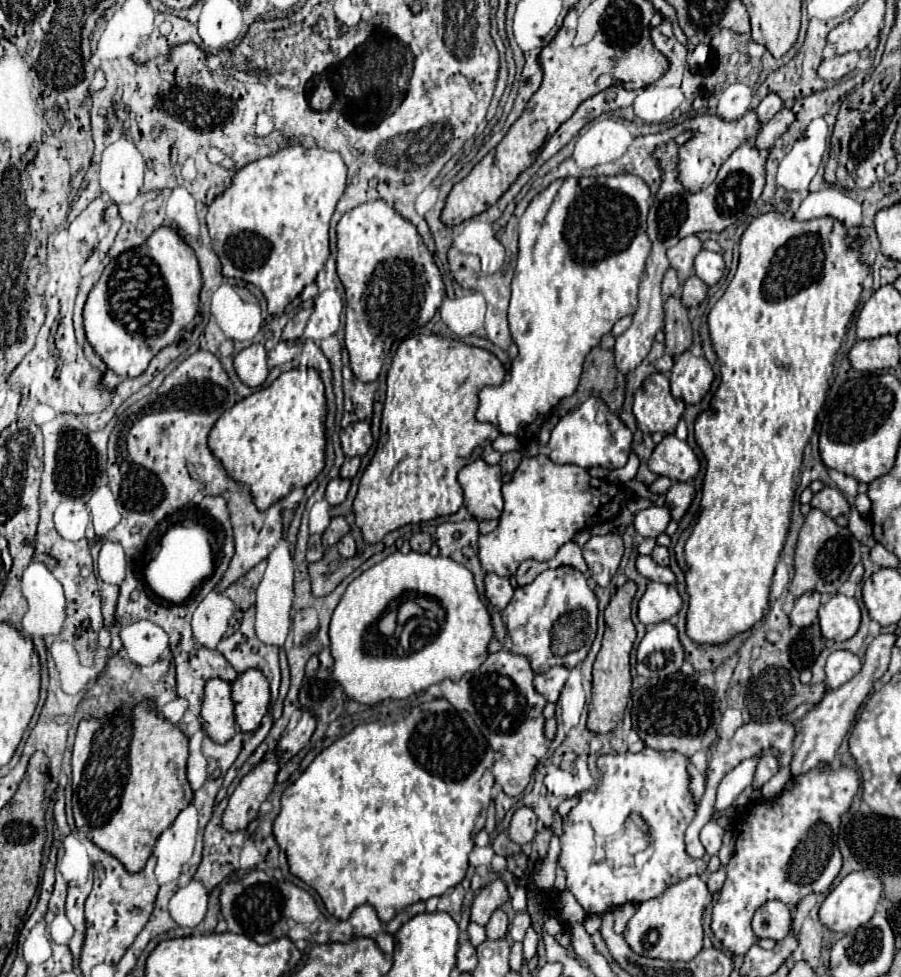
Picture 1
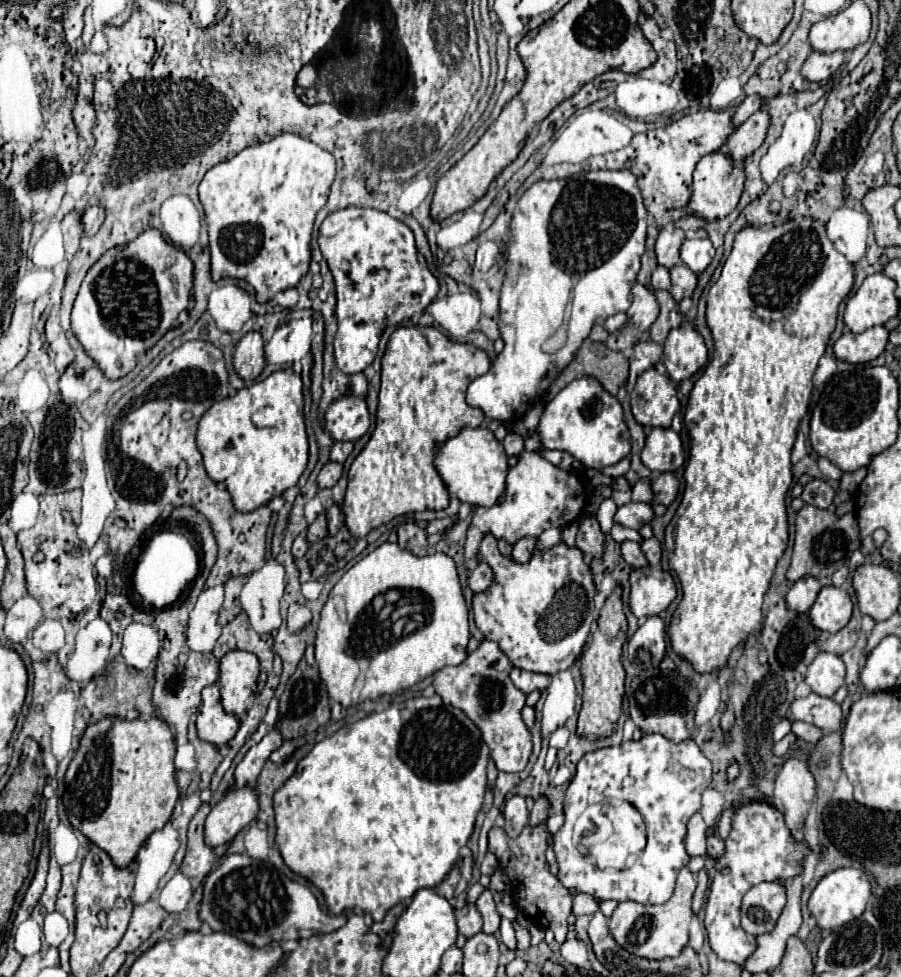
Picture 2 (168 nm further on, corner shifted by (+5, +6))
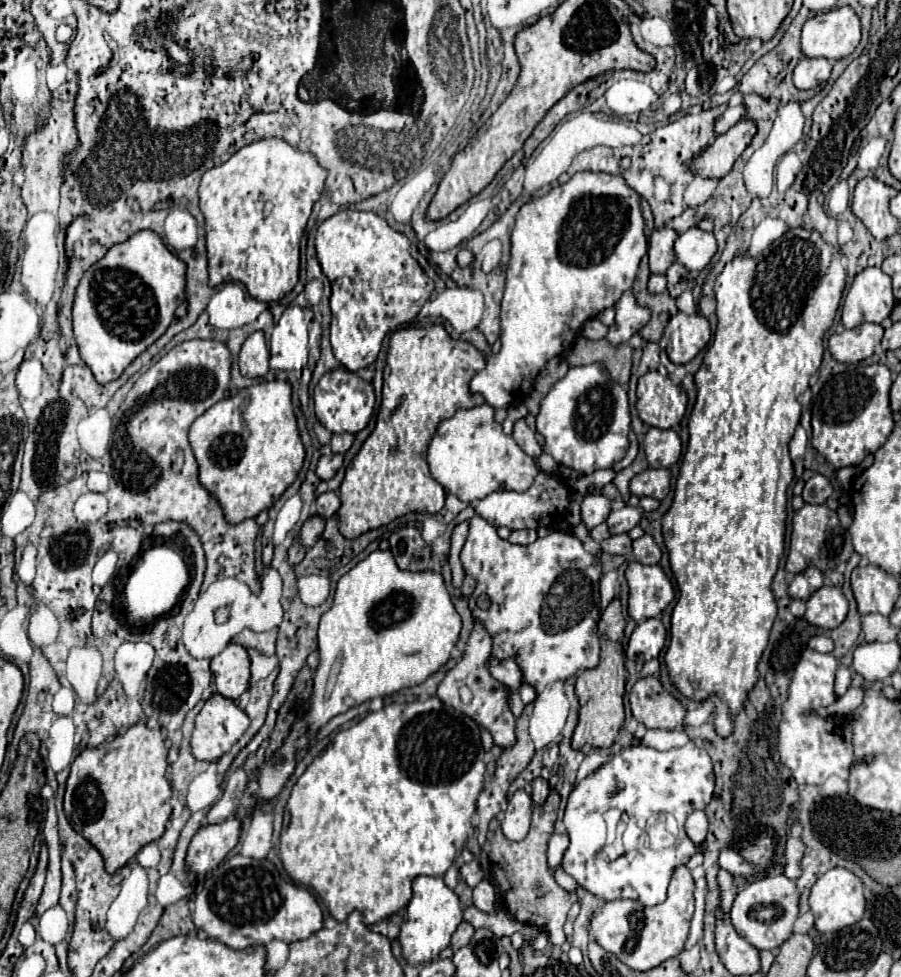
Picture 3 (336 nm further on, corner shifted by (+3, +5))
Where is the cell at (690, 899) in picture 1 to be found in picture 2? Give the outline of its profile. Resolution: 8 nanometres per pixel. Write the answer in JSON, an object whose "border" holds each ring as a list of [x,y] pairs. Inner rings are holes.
{"border":[[[684,867],[678,875],[674,895],[662,903],[662,905],[640,905],[634,901],[624,901],[616,907],[614,915],[608,919],[608,927],[616,943],[626,949],[628,953],[634,953],[638,957],[646,959],[664,959],[664,957],[676,957],[680,949],[688,945],[688,927],[694,917],[692,913],[692,895],[696,889],[696,877],[688,867]]]}

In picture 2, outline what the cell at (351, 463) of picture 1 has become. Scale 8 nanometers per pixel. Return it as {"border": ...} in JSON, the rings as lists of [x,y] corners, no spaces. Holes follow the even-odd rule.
{"border":[[[336,441],[334,447],[332,447],[332,453],[330,453],[330,461],[344,463],[350,453],[352,453],[352,443],[350,441]]]}

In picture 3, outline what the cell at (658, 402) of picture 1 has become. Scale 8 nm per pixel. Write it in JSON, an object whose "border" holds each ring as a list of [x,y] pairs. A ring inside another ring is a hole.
{"border":[[[648,372],[638,380],[638,416],[644,424],[656,428],[672,428],[686,412],[688,396],[668,376]]]}

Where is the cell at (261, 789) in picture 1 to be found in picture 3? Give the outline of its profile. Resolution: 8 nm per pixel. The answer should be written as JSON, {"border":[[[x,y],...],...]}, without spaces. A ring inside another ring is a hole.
{"border":[[[228,818],[222,824],[202,826],[186,852],[188,870],[202,878],[206,872],[214,870],[226,854],[236,846],[240,836],[240,822],[236,818]]]}

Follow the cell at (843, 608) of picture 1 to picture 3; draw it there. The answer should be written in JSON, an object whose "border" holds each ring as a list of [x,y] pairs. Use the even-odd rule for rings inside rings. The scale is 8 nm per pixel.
{"border":[[[822,586],[806,600],[804,618],[820,628],[838,628],[848,614],[848,600],[836,586]]]}

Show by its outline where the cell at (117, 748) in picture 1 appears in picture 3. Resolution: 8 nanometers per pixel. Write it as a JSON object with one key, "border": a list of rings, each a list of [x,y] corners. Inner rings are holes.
{"border":[[[136,724],[126,734],[110,738],[104,748],[82,750],[72,762],[64,812],[72,828],[102,854],[108,874],[120,870],[142,846],[164,834],[172,814],[168,804],[172,788],[166,780],[166,756],[168,750],[160,728],[148,730],[146,724]]]}

